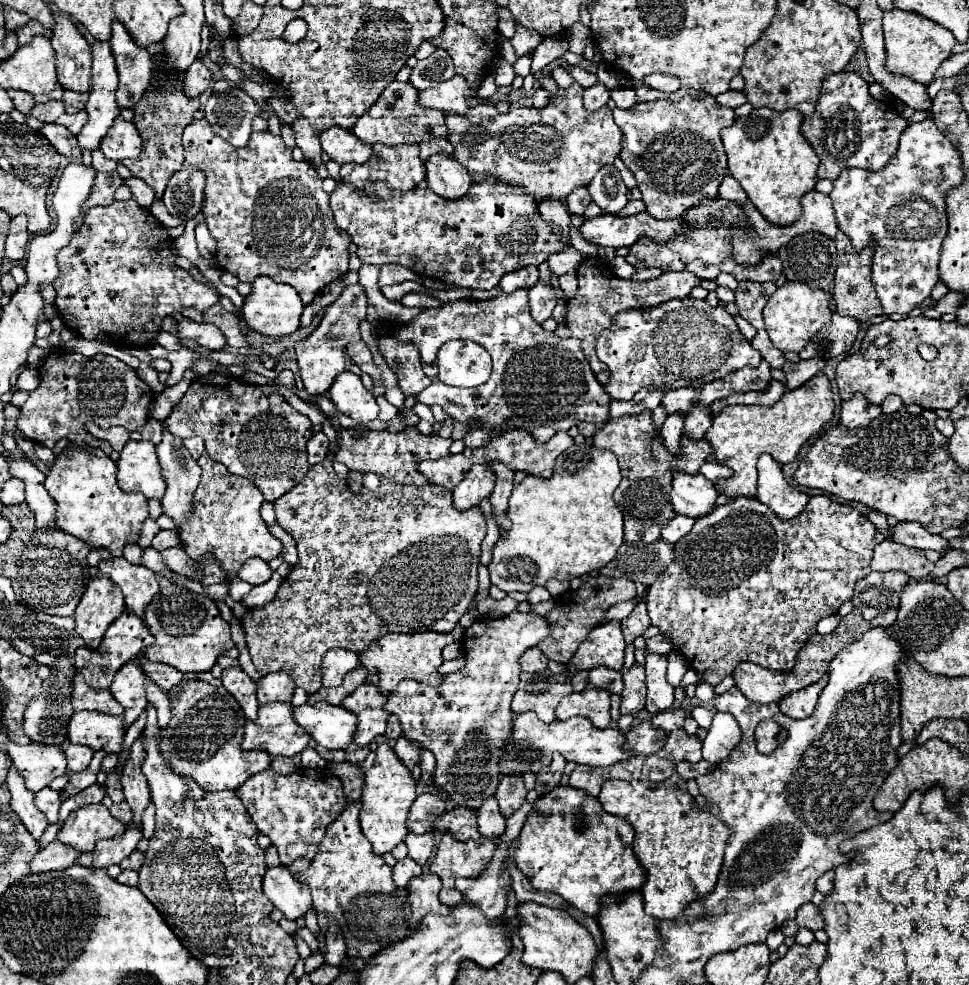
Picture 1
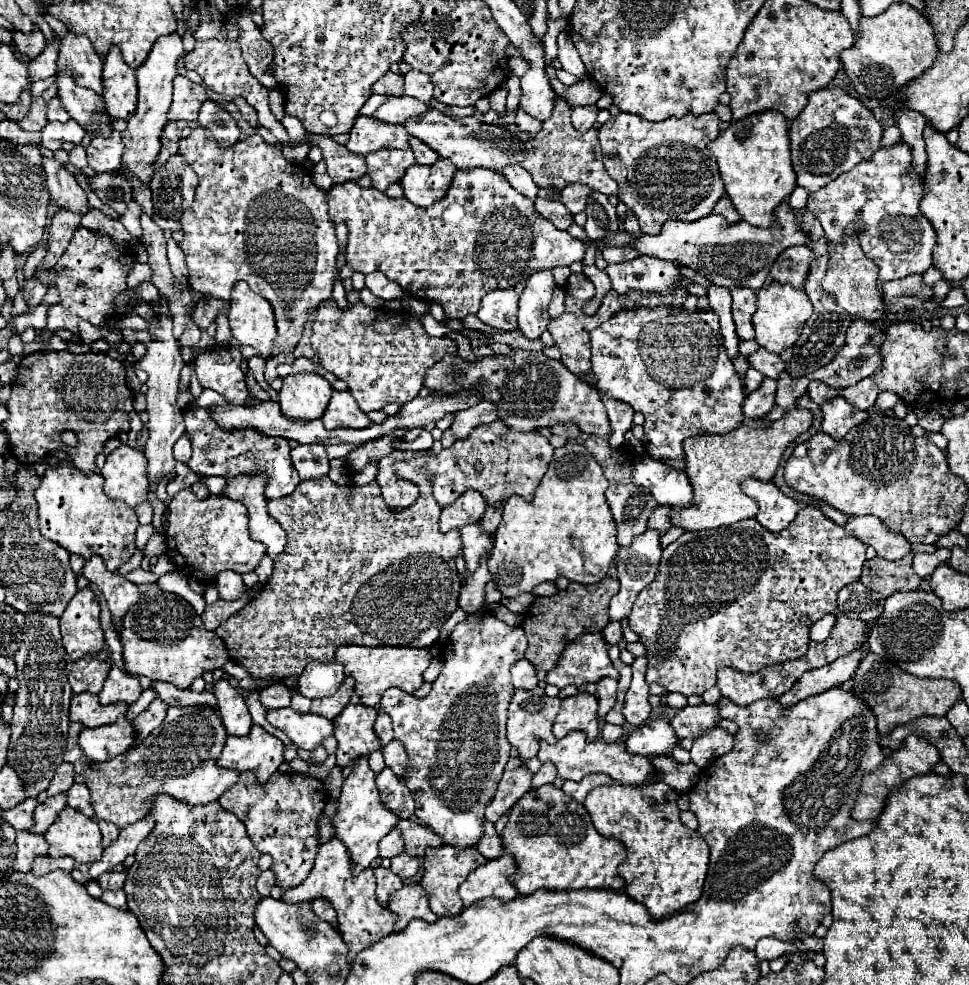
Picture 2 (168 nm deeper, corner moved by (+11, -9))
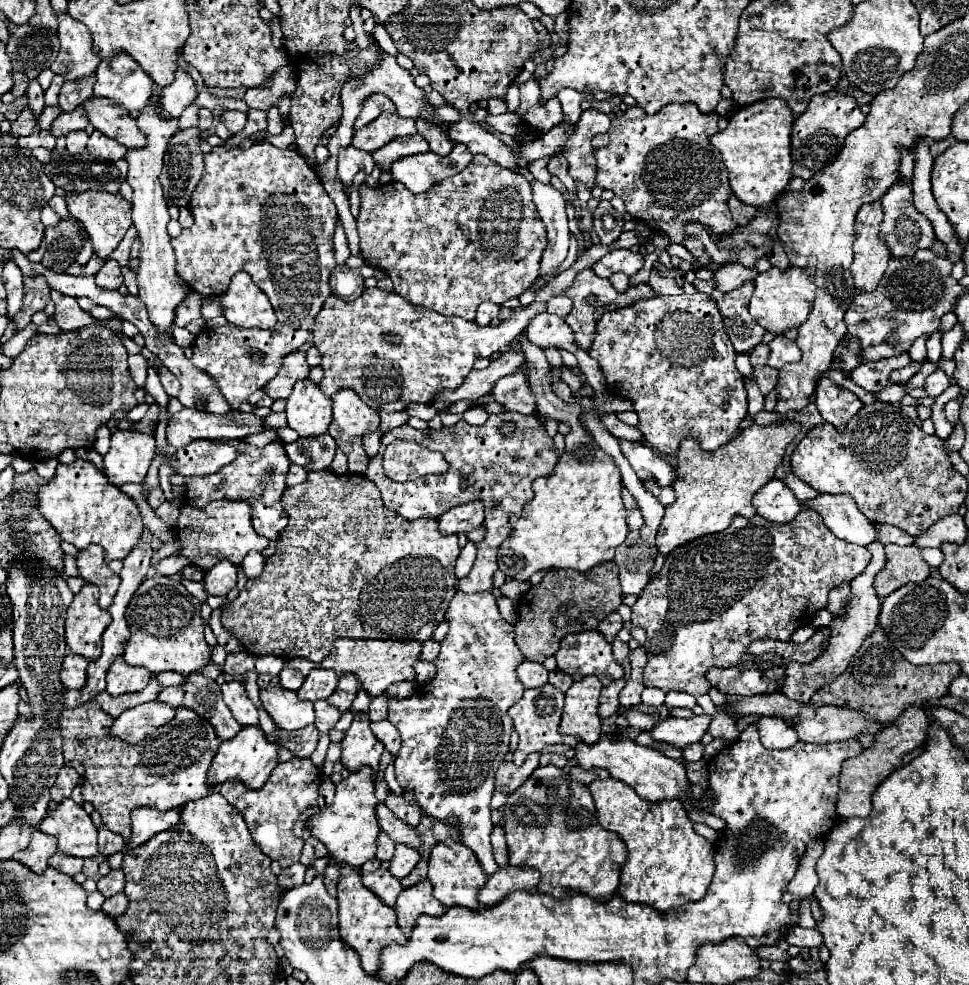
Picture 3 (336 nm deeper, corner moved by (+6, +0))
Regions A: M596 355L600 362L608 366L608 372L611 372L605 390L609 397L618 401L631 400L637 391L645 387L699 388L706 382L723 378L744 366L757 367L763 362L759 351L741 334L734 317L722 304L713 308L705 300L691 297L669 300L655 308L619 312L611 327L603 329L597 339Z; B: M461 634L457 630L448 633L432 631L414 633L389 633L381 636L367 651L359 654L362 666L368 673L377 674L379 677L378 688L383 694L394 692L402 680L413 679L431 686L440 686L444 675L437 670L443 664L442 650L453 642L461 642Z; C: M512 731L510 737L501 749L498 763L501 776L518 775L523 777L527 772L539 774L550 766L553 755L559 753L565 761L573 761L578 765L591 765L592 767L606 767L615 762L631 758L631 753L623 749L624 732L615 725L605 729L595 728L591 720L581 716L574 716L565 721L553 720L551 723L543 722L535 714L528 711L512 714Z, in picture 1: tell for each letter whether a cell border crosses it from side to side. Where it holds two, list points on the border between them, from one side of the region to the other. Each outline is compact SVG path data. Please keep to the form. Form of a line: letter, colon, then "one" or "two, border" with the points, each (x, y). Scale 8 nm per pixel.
A: one
B: one
C: one

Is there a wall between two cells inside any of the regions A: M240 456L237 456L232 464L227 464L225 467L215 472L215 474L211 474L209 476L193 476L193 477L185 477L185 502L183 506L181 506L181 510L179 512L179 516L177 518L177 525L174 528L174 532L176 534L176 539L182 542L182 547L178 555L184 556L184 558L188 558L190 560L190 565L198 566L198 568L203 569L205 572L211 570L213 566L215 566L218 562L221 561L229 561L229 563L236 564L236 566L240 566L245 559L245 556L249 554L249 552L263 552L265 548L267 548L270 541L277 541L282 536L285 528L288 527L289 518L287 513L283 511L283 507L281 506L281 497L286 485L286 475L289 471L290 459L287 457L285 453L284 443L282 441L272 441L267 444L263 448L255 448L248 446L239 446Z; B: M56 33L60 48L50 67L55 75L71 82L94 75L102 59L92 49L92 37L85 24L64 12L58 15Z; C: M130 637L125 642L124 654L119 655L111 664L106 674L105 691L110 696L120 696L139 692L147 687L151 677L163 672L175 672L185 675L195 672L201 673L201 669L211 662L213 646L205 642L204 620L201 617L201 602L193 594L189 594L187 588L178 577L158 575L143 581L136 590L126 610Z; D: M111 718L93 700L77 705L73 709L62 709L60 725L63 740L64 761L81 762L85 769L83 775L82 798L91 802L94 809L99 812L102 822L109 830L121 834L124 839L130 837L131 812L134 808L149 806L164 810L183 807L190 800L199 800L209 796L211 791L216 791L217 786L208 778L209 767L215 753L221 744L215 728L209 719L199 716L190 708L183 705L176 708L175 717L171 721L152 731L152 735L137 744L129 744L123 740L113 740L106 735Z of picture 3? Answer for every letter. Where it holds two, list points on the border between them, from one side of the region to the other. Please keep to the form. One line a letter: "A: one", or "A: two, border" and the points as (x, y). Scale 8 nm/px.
A: two, border (185, 502), (202, 507), (212, 500), (243, 498), (250, 508), (254, 529), (269, 541)
B: one
C: two, border (122, 655), (121, 657), (127, 663), (133, 666), (142, 666), (153, 675)
D: one

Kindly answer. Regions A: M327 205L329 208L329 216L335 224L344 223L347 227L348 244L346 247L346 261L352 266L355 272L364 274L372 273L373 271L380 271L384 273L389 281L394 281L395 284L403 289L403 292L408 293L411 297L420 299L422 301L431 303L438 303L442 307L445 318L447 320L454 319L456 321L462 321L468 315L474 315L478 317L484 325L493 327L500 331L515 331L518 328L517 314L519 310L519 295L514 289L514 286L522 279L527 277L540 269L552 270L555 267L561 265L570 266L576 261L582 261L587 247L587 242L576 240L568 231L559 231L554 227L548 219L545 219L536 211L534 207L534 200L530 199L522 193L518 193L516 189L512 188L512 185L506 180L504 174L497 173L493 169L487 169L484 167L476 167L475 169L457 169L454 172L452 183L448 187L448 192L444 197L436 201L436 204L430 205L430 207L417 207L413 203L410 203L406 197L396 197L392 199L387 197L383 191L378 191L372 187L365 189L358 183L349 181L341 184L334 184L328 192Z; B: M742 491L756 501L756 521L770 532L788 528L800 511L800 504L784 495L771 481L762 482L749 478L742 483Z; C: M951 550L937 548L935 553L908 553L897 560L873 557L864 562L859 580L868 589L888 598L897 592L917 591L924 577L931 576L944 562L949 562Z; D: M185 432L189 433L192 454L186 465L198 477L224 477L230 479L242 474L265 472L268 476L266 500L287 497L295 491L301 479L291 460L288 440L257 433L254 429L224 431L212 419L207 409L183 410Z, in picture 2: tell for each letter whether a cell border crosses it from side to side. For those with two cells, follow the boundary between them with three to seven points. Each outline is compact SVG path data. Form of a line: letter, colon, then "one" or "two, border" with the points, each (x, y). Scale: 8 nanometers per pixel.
A: two, border (513, 288), (494, 288), (488, 290), (480, 299), (476, 313)
B: one
C: two, border (914, 554), (911, 567), (917, 574), (923, 577)
D: one

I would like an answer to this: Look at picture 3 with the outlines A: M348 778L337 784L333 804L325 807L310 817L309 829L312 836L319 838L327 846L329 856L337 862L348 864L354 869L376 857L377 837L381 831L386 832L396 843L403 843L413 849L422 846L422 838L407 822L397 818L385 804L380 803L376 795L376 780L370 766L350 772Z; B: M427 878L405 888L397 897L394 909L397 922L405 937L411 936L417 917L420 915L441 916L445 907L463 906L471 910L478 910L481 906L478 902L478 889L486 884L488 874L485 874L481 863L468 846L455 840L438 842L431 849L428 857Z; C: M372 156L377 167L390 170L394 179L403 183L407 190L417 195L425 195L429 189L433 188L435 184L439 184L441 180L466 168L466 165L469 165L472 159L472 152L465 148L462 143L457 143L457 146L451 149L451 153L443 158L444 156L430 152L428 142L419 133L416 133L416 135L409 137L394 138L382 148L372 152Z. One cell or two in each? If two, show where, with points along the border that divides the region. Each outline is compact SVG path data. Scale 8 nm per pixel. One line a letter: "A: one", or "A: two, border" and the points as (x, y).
A: two, border (380, 803), (375, 807), (375, 812), (379, 827), (382, 830)
B: two, border (428, 877), (432, 884), (432, 895), (441, 904), (446, 906)
C: two, border (429, 151), (405, 155), (398, 159), (390, 169)

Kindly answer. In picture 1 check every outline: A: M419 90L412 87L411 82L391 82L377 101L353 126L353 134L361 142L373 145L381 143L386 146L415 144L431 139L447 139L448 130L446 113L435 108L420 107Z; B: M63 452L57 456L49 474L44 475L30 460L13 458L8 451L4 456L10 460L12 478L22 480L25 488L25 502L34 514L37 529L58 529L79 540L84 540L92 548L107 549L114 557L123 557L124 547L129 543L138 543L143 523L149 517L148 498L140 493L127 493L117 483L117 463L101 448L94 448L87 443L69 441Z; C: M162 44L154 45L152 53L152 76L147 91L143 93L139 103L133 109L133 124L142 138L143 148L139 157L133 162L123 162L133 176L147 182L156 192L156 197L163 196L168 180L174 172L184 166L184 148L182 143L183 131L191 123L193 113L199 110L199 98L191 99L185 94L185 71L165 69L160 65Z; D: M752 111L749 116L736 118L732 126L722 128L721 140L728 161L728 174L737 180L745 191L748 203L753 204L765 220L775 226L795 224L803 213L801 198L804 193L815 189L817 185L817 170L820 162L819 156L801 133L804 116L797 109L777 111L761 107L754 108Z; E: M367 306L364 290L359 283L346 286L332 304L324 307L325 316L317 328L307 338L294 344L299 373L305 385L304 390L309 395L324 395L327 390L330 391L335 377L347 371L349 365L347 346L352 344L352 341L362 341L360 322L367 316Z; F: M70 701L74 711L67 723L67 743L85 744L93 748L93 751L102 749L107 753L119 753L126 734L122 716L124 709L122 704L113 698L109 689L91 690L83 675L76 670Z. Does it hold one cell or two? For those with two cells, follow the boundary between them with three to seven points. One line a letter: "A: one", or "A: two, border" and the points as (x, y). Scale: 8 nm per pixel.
A: one
B: two, border (46, 475), (43, 482), (44, 488), (56, 504), (54, 515), (55, 527)
C: one
D: one
E: one
F: two, border (74, 711), (86, 709), (112, 715), (121, 715)

